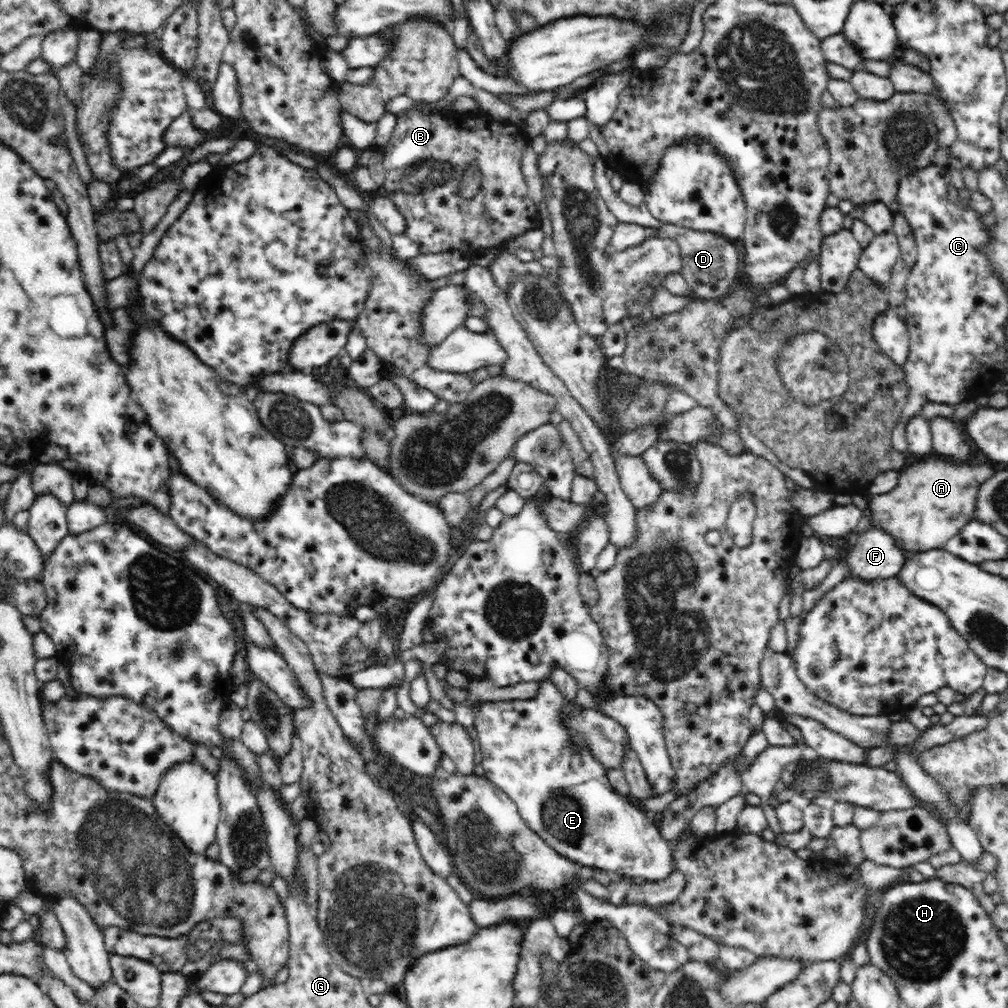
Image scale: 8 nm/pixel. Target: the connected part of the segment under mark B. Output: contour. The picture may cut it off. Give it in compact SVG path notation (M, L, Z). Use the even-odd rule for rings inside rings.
M408 109L404 111L404 114L400 113L397 116L396 126L391 134L389 141L381 148L383 153L383 167L385 168L385 181L379 189L380 193L390 197L393 203L398 207L398 210L404 219L406 219L406 230L404 234L408 235L408 238L414 241L414 245L418 245L420 254L441 253L442 251L459 251L464 256L472 257L479 256L487 249L498 248L502 246L504 240L508 240L510 236L521 235L523 232L534 228L534 224L538 222L538 206L532 201L528 192L528 183L524 178L524 171L522 170L522 150L526 148L526 144L530 140L529 136L521 129L521 126L511 124L508 126L502 126L502 124L496 124L489 118L486 113L470 112L465 115L459 116L456 114L421 114L420 109ZM468 164L475 164L477 170L479 170L479 189L477 193L471 198L466 199L458 193L460 188L460 180L464 176L464 170Z

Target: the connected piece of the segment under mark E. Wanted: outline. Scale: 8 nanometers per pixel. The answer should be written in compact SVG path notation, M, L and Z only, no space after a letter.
M548 678L540 683L534 698L472 705L484 776L516 803L520 816L530 829L568 860L579 863L581 867L606 870L617 878L650 882L668 878L674 871L672 843L662 837L654 819L648 818L643 810L614 790L606 776L607 769L596 760L588 745L575 747L569 742L572 733L559 720L564 702L562 693Z

